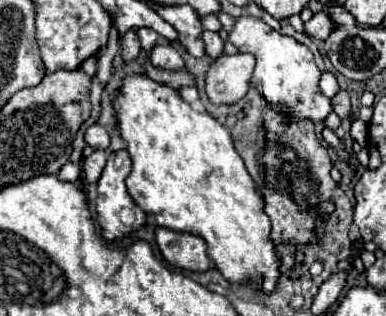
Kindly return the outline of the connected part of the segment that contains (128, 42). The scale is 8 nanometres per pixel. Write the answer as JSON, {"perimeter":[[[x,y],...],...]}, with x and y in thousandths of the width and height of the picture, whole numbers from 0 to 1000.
{"perimeter":[[[334,92],[319,111],[319,187],[324,193],[345,193],[345,187],[360,180],[360,168],[365,168],[365,136],[360,136],[355,98],[350,92]]]}

